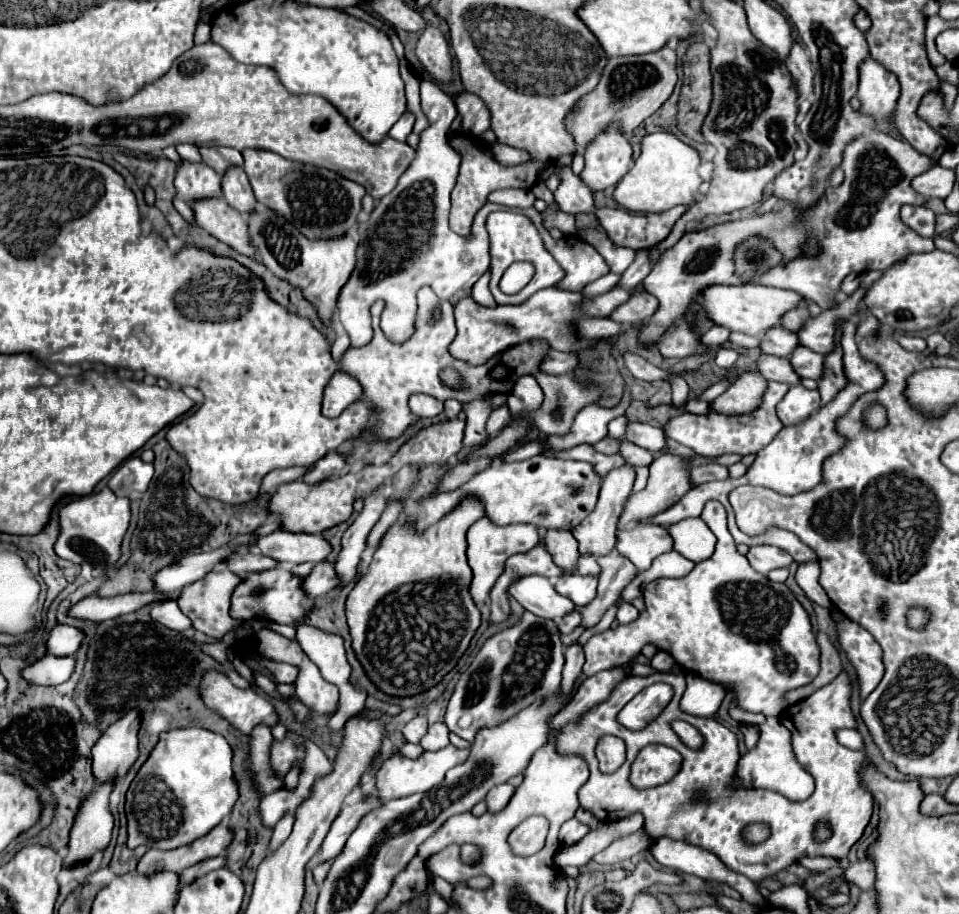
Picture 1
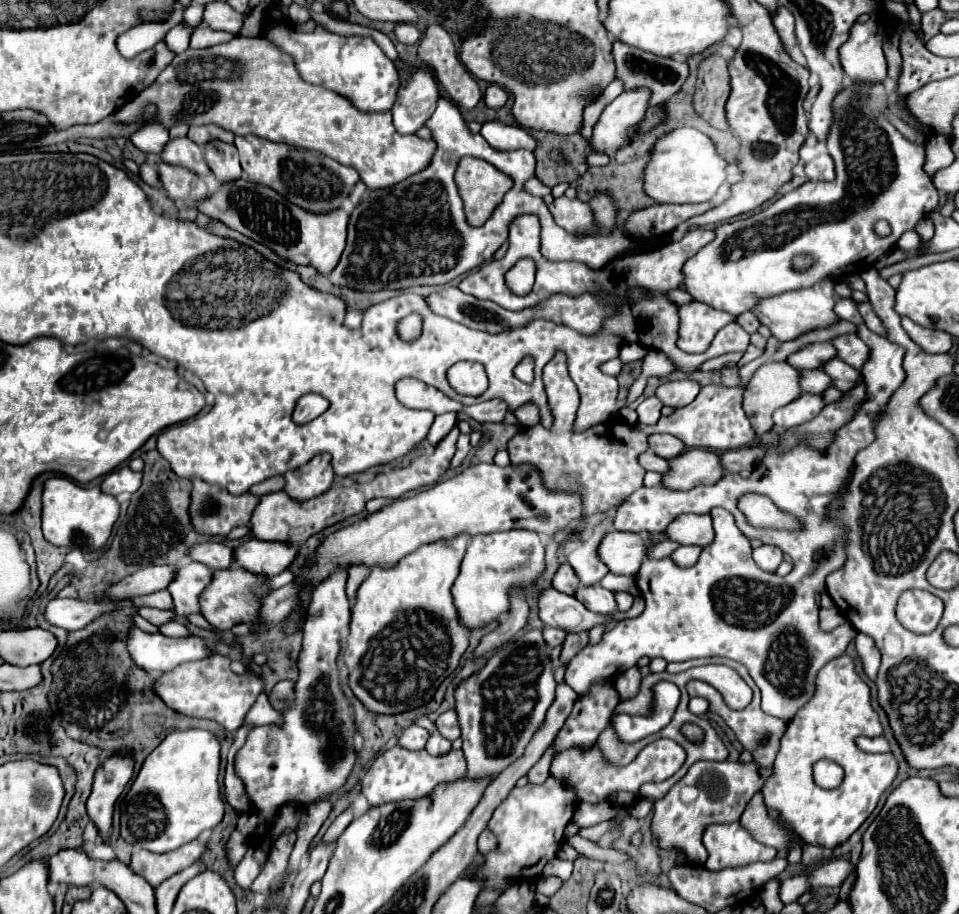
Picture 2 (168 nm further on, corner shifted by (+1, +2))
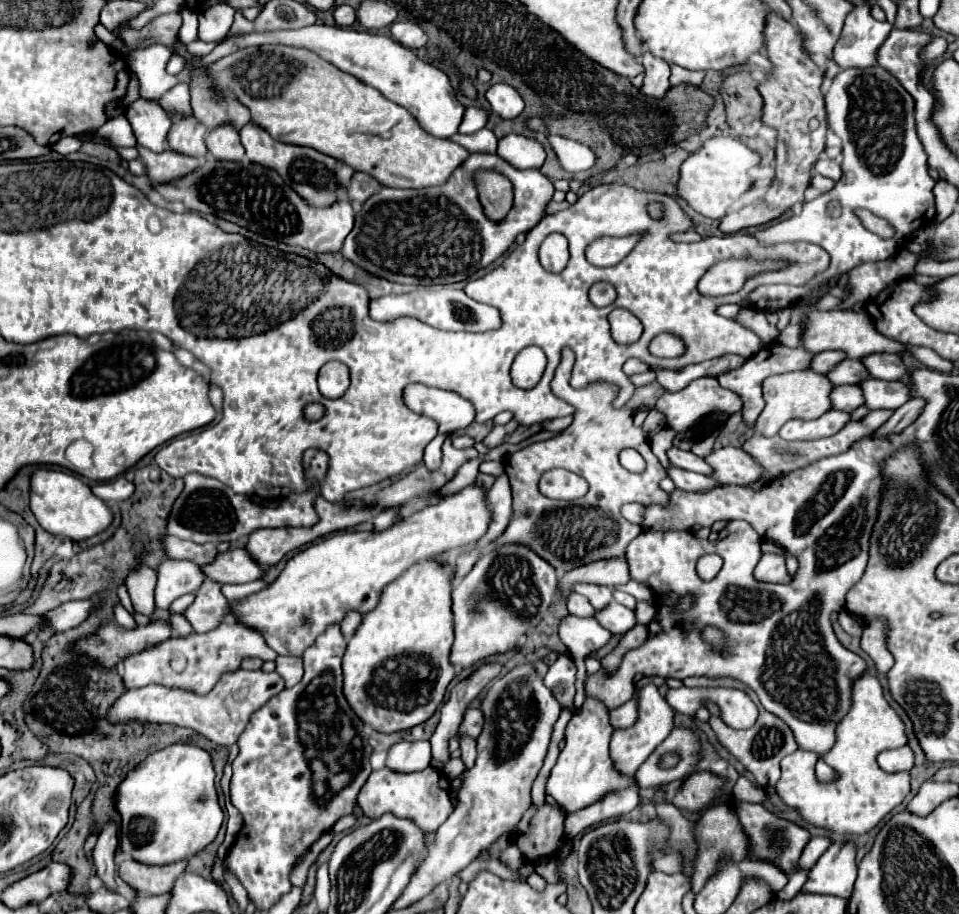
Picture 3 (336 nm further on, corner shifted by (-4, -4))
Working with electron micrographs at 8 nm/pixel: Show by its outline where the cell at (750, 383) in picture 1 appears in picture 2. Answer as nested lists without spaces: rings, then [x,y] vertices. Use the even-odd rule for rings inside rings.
[[[765,363],[763,367],[759,367],[755,371],[755,375],[751,377],[749,385],[745,387],[745,393],[743,393],[743,409],[747,413],[747,417],[751,419],[751,425],[753,425],[753,431],[757,435],[757,439],[771,431],[773,429],[773,421],[771,421],[771,415],[775,409],[779,407],[785,407],[789,405],[791,401],[795,401],[797,397],[801,397],[803,389],[799,387],[799,379],[801,379],[801,371],[787,365],[787,363]]]

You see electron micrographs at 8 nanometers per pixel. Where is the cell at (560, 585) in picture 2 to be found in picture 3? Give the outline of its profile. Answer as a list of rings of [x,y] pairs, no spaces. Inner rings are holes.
[[[574,593],[568,599],[568,613],[580,615],[580,617],[592,617],[594,615],[594,607],[590,607],[590,601],[584,595]]]

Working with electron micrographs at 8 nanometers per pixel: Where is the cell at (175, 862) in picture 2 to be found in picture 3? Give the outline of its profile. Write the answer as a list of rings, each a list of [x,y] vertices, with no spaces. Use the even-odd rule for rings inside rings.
[[[126,859],[120,863],[120,877],[136,891],[162,895],[172,891],[178,875],[186,871],[186,865],[188,861],[176,861],[170,865],[144,865],[134,859]]]

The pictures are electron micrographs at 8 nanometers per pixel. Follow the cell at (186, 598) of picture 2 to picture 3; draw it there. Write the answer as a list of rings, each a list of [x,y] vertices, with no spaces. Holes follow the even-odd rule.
[[[168,559],[160,563],[156,585],[156,609],[168,611],[174,599],[188,593],[196,593],[204,581],[206,575],[202,575],[202,569],[192,561]]]

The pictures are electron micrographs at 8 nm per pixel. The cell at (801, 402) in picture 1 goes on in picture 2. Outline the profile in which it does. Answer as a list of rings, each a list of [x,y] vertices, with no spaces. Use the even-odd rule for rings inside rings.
[[[805,393],[805,397],[799,397],[799,401],[793,401],[793,405],[785,405],[785,409],[777,409],[777,413],[773,413],[775,427],[779,431],[781,429],[785,431],[801,423],[807,423],[813,417],[817,417],[817,413],[821,413],[823,407],[825,407],[825,401],[821,397]]]

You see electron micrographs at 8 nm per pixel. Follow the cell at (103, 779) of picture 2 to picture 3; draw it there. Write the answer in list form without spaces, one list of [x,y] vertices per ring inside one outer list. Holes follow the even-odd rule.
[[[106,821],[98,833],[98,843],[94,847],[94,863],[96,863],[96,873],[100,875],[100,879],[110,887],[116,889],[116,881],[114,881],[114,873],[116,873],[116,865],[114,865],[114,855],[118,849],[118,831],[116,831],[116,823],[114,821]]]

